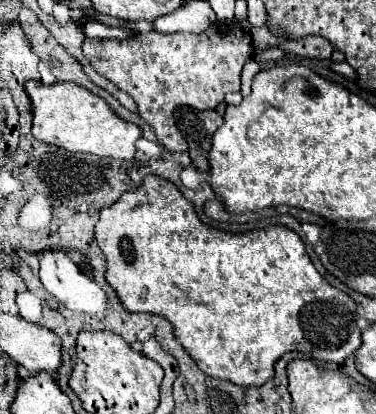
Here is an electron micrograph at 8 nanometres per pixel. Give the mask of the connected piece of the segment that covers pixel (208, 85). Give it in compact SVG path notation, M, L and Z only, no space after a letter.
M214 22L202 34L150 32L136 34L132 40L86 38L82 50L98 74L136 100L140 116L154 128L158 142L170 152L188 148L182 136L170 136L172 108L184 104L194 104L196 110L216 108L228 92L240 92L242 66L254 56L250 34L232 22Z

